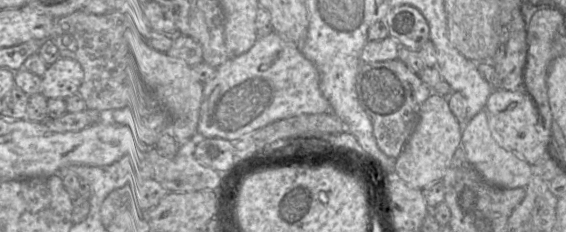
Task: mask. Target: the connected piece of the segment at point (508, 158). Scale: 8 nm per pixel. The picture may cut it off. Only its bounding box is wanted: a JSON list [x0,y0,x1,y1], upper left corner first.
[461,110,533,188]

